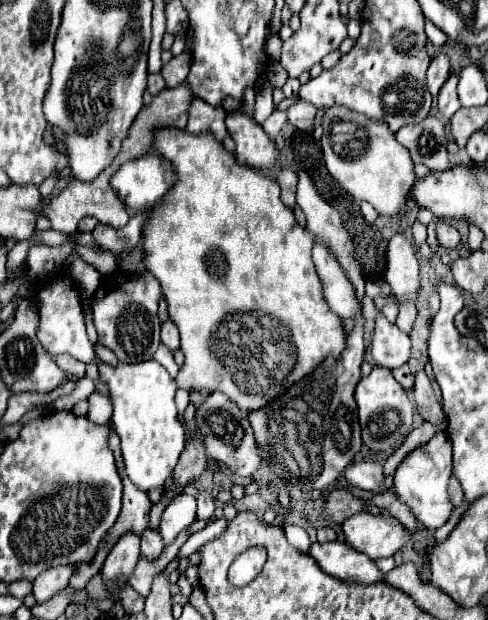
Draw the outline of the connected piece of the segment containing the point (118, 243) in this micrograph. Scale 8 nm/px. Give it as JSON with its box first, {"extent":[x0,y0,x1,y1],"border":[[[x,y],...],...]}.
{"extent":[92,213,146,253],"border":[[[138,213],[126,223],[126,227],[120,227],[120,229],[98,223],[96,229],[92,231],[92,235],[94,235],[94,241],[102,249],[108,249],[108,251],[114,251],[114,253],[132,251],[138,245],[138,241],[142,239],[144,221],[146,221],[146,213]]]}

